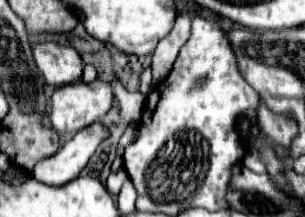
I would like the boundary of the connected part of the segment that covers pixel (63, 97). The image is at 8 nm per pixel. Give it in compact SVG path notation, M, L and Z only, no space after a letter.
M93 80L91 84L75 82L55 90L51 96L53 130L61 136L75 134L85 126L103 120L115 102L111 82Z

